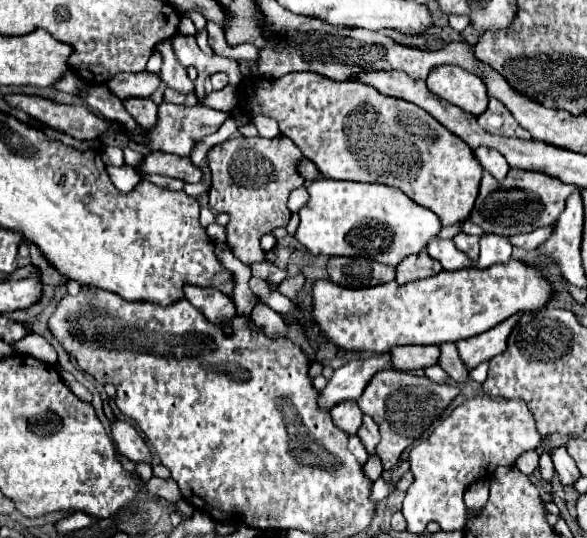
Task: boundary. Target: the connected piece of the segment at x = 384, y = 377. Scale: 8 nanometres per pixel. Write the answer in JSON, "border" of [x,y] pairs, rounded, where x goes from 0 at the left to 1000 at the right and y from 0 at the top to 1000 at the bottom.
{"border":[[[649,688],[629,706],[608,751],[618,762],[618,770],[632,773],[646,792],[649,822],[642,829],[642,848],[649,851],[656,874],[676,866],[683,840],[710,814],[717,814],[717,807],[758,766],[758,758],[779,732],[782,721],[775,717],[741,714],[727,699],[707,699],[676,688]]]}

